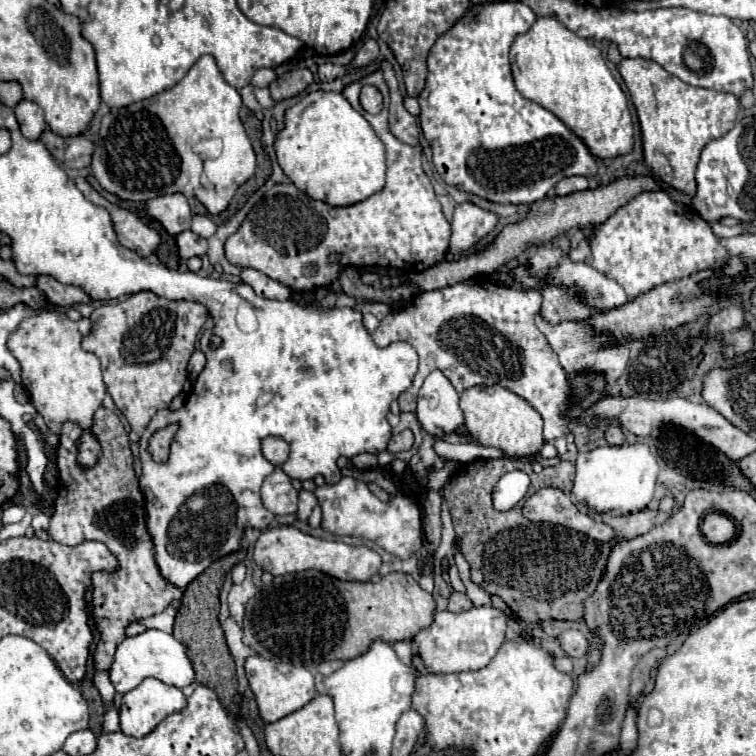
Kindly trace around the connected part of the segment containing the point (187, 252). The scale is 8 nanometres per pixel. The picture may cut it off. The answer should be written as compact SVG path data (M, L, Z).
M185 230L177 236L177 246L179 246L179 256L183 260L189 260L193 256L203 256L207 252L207 240L199 238L191 230Z

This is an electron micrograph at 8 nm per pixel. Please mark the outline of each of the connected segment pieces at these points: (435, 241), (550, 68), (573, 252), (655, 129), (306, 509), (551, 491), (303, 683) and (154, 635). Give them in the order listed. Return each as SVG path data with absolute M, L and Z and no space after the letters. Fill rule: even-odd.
M373 72L371 76L365 76L359 82L349 84L343 90L343 96L349 100L349 104L365 116L365 120L371 124L375 134L383 140L385 150L387 150L387 184L381 192L375 196L357 202L353 206L345 208L335 208L325 202L311 200L305 192L301 192L295 184L275 184L259 204L253 206L253 210L247 214L245 222L241 228L227 240L225 252L229 262L241 266L241 268L255 268L269 278L285 284L291 290L313 290L313 288L323 288L329 286L333 280L337 280L341 268L345 266L391 266L407 274L419 274L437 262L441 262L447 256L449 248L449 234L451 226L443 216L441 204L433 192L431 180L425 176L421 168L421 146L409 146L401 140L397 140L387 124L387 108L389 108L389 90L383 80L381 72ZM363 86L375 86L383 94L383 110L379 114L367 114L361 104L359 104L359 92ZM297 242L305 242L305 250L299 250ZM331 254L339 254L341 262L339 264L329 264L327 258Z
M537 18L537 22L531 26L529 32L517 36L517 40L511 46L511 70L515 76L517 90L537 102L539 106L553 112L575 136L579 136L589 152L597 160L609 160L617 158L621 154L629 154L633 150L633 118L627 106L627 96L611 76L601 52L589 44L585 38L579 38L575 32L567 30L557 18Z
M583 240L577 248L571 248L571 250L569 250L569 258L575 260L575 262L587 260L587 256L589 256L589 244L587 244L587 240Z
M623 58L617 68L637 108L643 132L645 162L649 166L649 172L653 176L659 176L673 188L689 196L695 196L697 192L695 170L699 164L701 150L711 140L725 136L733 128L739 110L739 100L733 94L685 84L683 80L671 76L663 66L659 66L653 60Z
M301 490L301 492L299 492L299 510L297 510L297 520L307 520L315 504L317 504L317 500L315 500L313 492L305 492L305 490Z
M545 486L537 490L531 498L527 498L523 504L523 516L529 522L561 524L565 528L593 536L597 542L609 542L617 536L611 526L597 522L587 514L581 514L571 498L555 486Z
M251 656L245 662L245 672L249 686L255 694L259 714L263 722L275 722L299 708L303 708L309 700L315 698L315 684L313 684L313 674L305 666L293 666L293 664L275 664L273 660L261 658L261 656Z
M147 630L143 634L125 638L117 646L117 654L115 654L115 662L111 666L109 678L119 694L133 690L149 676L153 676L169 686L177 686L177 688L185 688L195 680L191 660L185 654L185 646L179 640L175 640L173 634L167 634L161 630Z

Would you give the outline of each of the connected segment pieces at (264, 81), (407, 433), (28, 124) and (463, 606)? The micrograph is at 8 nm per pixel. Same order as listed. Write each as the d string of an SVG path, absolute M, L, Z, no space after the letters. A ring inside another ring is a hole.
M263 68L263 70L257 70L255 72L255 76L253 76L253 86L257 86L257 88L267 88L271 82L275 80L275 72L273 70L267 70L267 68Z
M403 430L399 434L393 434L389 444L387 444L387 450L391 454L397 454L397 452L403 452L403 450L409 450L413 446L413 432L411 430Z
M21 100L15 108L15 116L17 116L17 122L19 122L21 132L25 134L25 138L39 140L41 132L45 130L43 110L31 100Z
M453 592L451 598L449 598L449 612L463 612L463 610L469 610L473 604L471 600L467 598L467 594L461 594L461 592Z

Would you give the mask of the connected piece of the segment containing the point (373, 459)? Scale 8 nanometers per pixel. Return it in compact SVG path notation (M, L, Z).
M359 454L351 462L357 468L377 468L377 456L375 454Z

